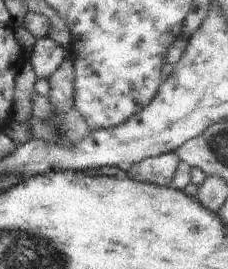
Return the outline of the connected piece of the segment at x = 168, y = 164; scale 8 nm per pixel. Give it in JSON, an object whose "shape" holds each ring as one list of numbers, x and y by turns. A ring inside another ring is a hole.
{"shape":[[175,152,149,157,139,164,134,164,126,172,126,176,137,182,171,187,179,162]]}

